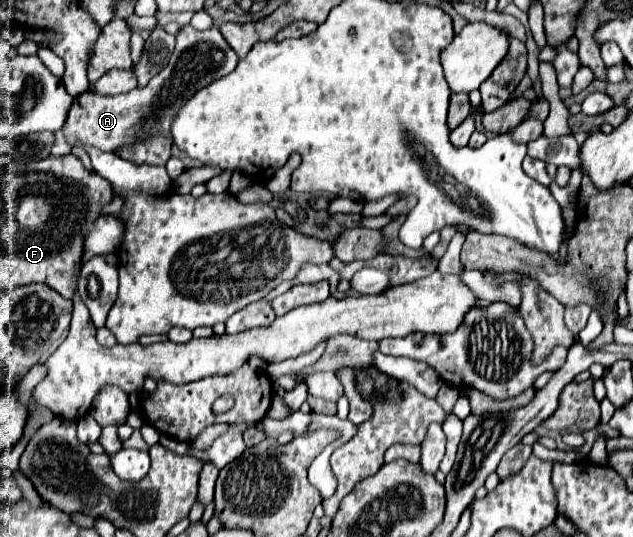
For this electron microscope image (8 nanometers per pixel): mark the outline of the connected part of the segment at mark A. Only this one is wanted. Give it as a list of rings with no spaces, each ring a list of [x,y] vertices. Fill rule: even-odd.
[[[185,25],[181,33],[177,35],[177,45],[167,67],[161,69],[147,83],[147,87],[137,87],[131,93],[113,95],[113,97],[97,95],[91,91],[79,95],[71,105],[63,133],[71,145],[81,141],[101,151],[115,151],[127,143],[137,141],[139,137],[143,139],[147,137],[149,129],[155,133],[159,131],[167,133],[169,123],[179,111],[179,107],[187,99],[191,99],[199,89],[221,79],[223,75],[229,75],[237,67],[237,63],[239,63],[237,53],[229,47],[229,43],[223,39],[217,27],[207,29],[207,33],[199,33],[191,25]],[[163,103],[167,105],[165,109],[161,109]],[[149,117],[151,117],[153,127],[149,125]]]

